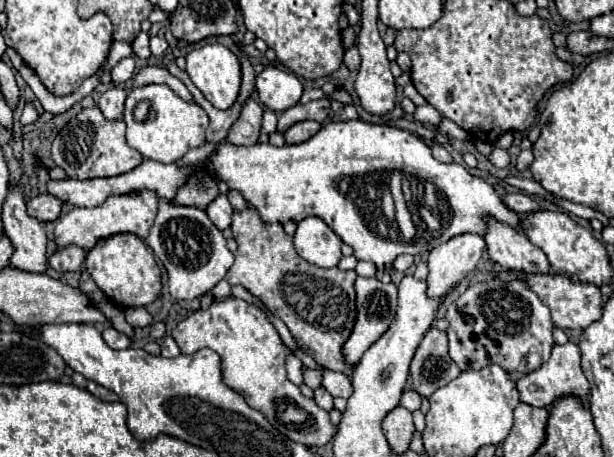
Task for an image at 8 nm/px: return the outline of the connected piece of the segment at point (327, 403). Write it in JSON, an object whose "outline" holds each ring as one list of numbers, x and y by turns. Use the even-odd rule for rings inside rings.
{"outline":[[320,385,316,391,314,391,314,401,316,405,320,405,324,411,330,411,334,405,332,405,332,395]]}

